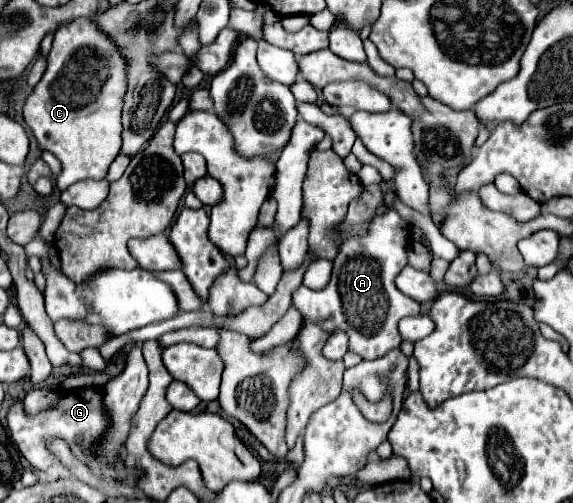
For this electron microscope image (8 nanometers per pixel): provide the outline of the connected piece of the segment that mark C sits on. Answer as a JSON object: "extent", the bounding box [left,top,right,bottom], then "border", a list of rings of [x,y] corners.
{"extent":[23,17,127,191],"border":[[[77,17],[55,31],[53,47],[49,51],[47,71],[43,73],[41,81],[35,85],[33,93],[27,97],[23,107],[23,117],[25,117],[25,123],[31,127],[39,147],[51,151],[61,161],[61,173],[55,179],[55,187],[59,191],[65,191],[77,181],[103,179],[107,175],[109,165],[119,155],[121,107],[123,107],[123,95],[127,89],[125,67],[127,63],[123,61],[121,53],[115,49],[111,39],[93,25],[91,19]]]}

